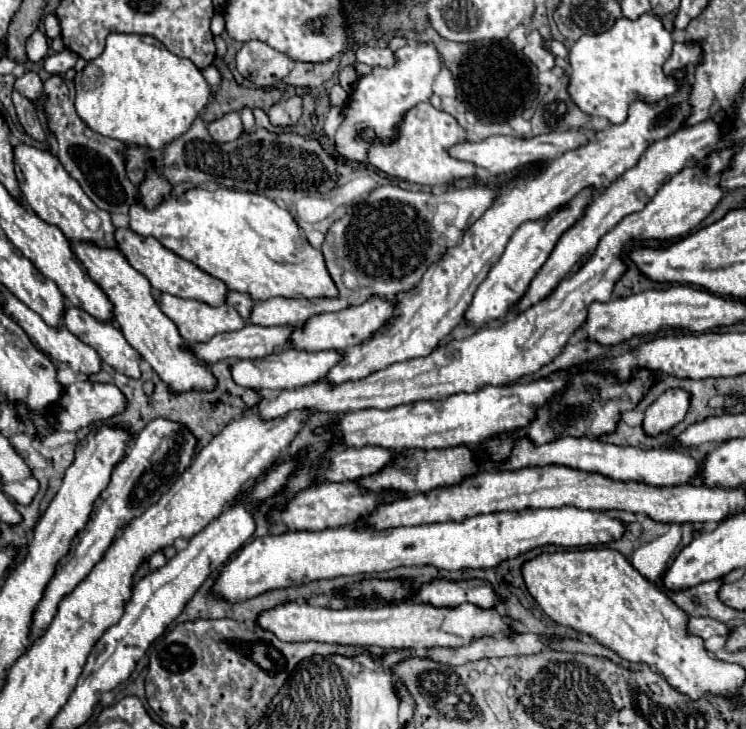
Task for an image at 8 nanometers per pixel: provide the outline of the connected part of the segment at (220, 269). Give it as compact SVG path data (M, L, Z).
M204 188L188 190L182 196L172 196L158 204L154 210L144 210L140 204L130 208L130 228L140 236L154 236L162 246L194 262L206 274L226 282L230 290L240 294L250 294L254 300L266 300L274 296L282 298L336 298L338 288L330 278L324 256L318 248L314 248L300 232L298 224L290 216L288 210L280 208L276 202L266 196L218 188L216 192L208 192Z

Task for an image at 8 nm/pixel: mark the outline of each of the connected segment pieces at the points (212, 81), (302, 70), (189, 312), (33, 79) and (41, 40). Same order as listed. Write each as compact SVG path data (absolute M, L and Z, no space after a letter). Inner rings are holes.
M210 65L206 69L202 70L202 74L212 89L215 90L221 82L220 71L214 65Z
M332 58L330 62L296 62L292 72L284 78L284 84L290 86L320 86L326 80L330 80L330 76L336 72L338 68L338 58Z
M160 294L158 306L176 324L178 332L188 344L206 342L214 334L240 330L242 316L232 306L206 306L206 302L184 300L172 294Z
M34 71L26 72L24 76L16 78L14 88L16 88L22 96L26 96L28 100L32 100L32 102L34 102L34 100L40 102L40 98L42 98L42 80L40 80L40 76Z
M36 30L32 32L32 36L26 42L26 56L32 62L40 62L44 56L48 54L48 38L44 32Z

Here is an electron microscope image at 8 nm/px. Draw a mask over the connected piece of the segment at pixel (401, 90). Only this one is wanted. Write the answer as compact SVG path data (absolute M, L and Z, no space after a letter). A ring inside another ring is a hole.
M410 42L394 52L394 66L372 68L370 74L360 76L344 106L344 122L336 132L336 150L350 162L366 162L368 144L356 138L358 130L372 128L382 142L390 142L404 112L418 102L430 100L432 82L440 66L442 58L438 58L438 50L434 50L430 42Z

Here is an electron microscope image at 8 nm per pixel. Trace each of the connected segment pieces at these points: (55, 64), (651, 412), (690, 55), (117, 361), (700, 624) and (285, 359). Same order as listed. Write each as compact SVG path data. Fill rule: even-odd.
M64 48L62 52L58 52L58 54L54 54L54 56L48 56L48 58L44 60L44 70L50 72L50 74L64 74L66 70L74 68L76 60L78 60L78 54L74 54L72 50Z
M666 390L656 402L648 406L644 412L644 432L648 436L658 436L668 432L678 422L684 420L690 406L690 398L684 390Z
M694 40L676 42L674 50L672 50L672 56L664 64L666 76L674 76L676 72L686 74L688 66L698 66L700 56L702 56L702 44L700 42L694 42Z
M68 306L62 314L62 324L82 342L92 346L108 366L132 378L140 376L140 354L126 342L120 328L112 322L102 322L78 306Z
M690 616L688 620L688 634L692 636L700 636L700 638L710 638L710 636L726 636L728 634L728 626L712 620L712 618L694 618Z
M282 350L278 354L270 354L258 360L236 360L230 364L230 374L238 386L252 388L252 390L264 390L264 388L298 388L312 384L316 380L322 380L328 370L340 360L340 352L324 350L324 352L298 352L298 350Z

